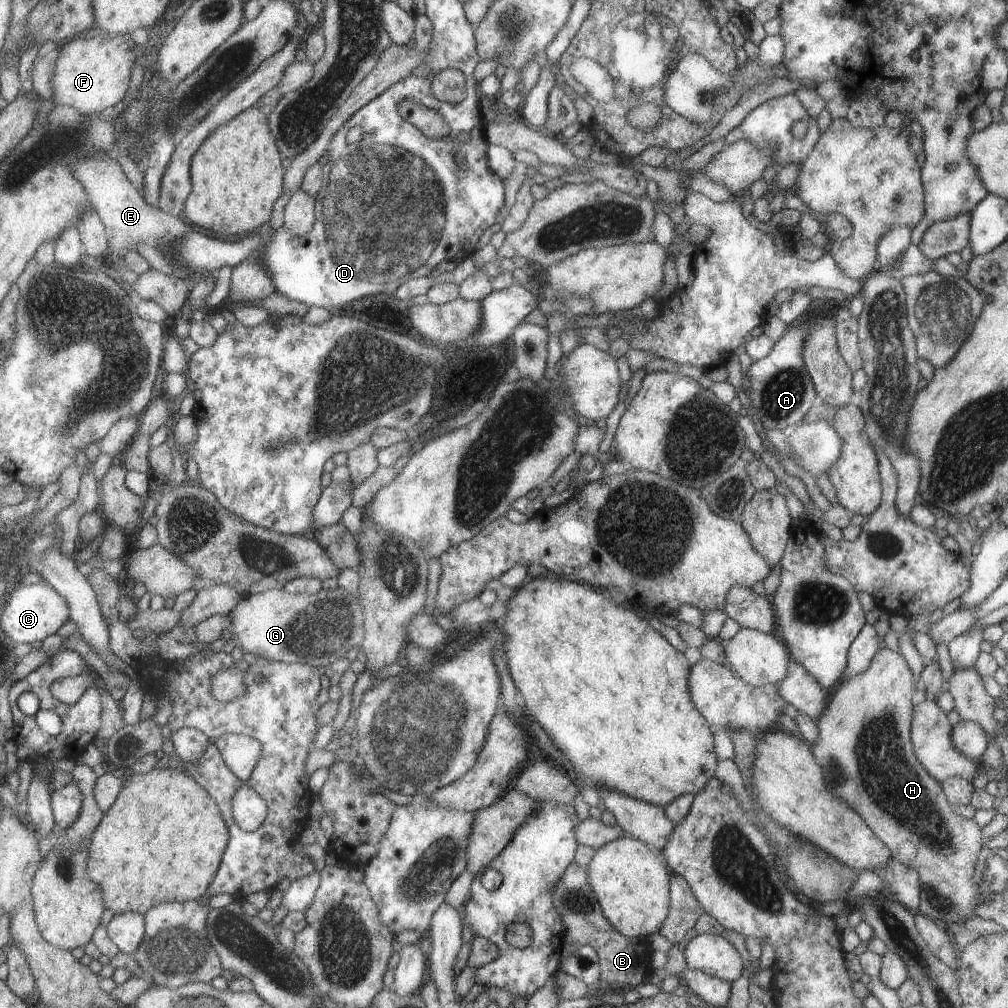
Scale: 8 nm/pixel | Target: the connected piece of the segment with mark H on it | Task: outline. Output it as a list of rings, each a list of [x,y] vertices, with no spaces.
[[[887,647],[879,649],[864,671],[846,679],[829,696],[824,711],[815,720],[818,735],[810,751],[829,790],[861,817],[888,848],[889,855],[918,874],[920,903],[917,910],[944,927],[970,913],[980,903],[975,859],[982,846],[981,826],[951,810],[940,783],[931,778],[913,752],[910,722],[911,696],[915,690],[913,676],[901,654]]]

